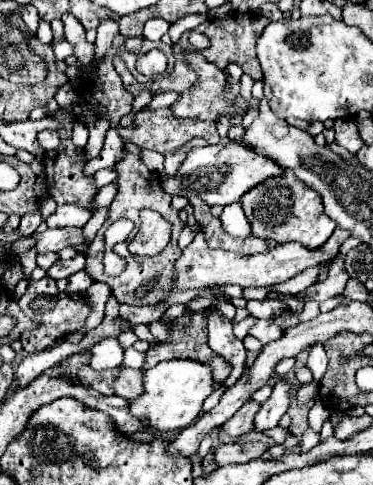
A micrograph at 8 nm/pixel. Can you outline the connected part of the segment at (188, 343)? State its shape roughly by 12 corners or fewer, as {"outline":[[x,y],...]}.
{"outline":[[206,309],[184,311],[168,325],[170,339],[150,345],[144,369],[166,359],[192,359],[212,367],[214,381],[230,365],[210,347]]}

